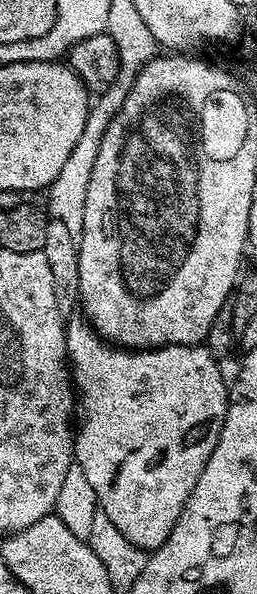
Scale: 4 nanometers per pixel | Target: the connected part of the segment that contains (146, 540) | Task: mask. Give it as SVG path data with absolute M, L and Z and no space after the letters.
M75 314L66 321L67 331L67 359L73 377L74 387L77 389L77 416L83 421L78 421L75 432L74 463L85 470L85 478L93 486L93 494L97 494L97 502L100 509L109 516L109 521L117 526L121 534L125 536L137 548L154 550L160 548L169 538L173 526L177 526L177 518L181 518L181 510L189 502L189 494L193 494L193 486L197 486L197 478L201 478L201 470L205 470L205 462L209 462L209 454L217 446L217 438L221 434L221 426L227 417L229 403L229 384L223 381L223 372L219 369L220 361L214 352L206 346L197 344L167 344L163 348L148 348L146 350L124 350L107 343L103 337L95 333L94 328L87 323L82 315Z

